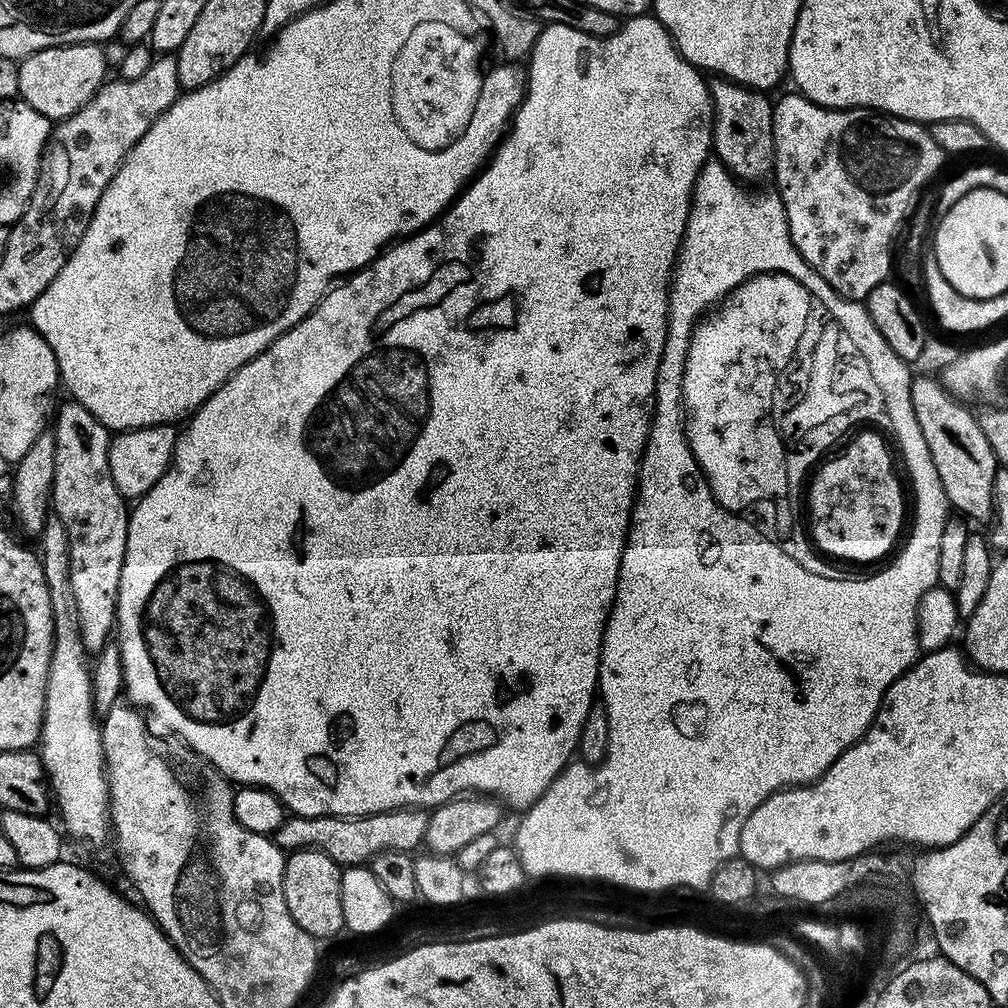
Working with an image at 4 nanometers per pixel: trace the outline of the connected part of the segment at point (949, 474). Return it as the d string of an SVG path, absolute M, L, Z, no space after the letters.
M917 375L913 379L910 386L910 402L914 406L914 418L918 418L918 426L922 426L922 438L926 438L926 446L930 446L930 458L934 462L934 470L938 470L938 478L942 482L942 490L946 494L949 505L969 521L991 521L994 515L992 510L994 478L998 461L990 442L986 442L986 434L982 430L977 413L972 413L975 411L971 407L965 406L956 397L950 395L943 383L932 376Z

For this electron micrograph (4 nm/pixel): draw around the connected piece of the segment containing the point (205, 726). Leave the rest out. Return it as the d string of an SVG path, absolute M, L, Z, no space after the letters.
M645 14L645 15L643 15L643 16L633 16L633 17L631 17L631 18L628 18L628 19L625 19L625 20L624 20L624 21L623 21L623 23L621 23L621 24L620 24L620 25L619 25L619 27L617 27L617 29L616 29L616 33L615 33L615 34L614 34L614 35L612 35L612 36L606 36L606 37L602 37L602 36L591 36L591 35L590 35L590 34L586 34L586 33L585 33L585 32L583 32L583 31L582 31L582 30L574 30L574 29L573 29L573 28L571 28L571 27L570 27L570 26L562 26L562 25L561 25L561 24L550 24L550 25L547 25L547 27L545 27L545 28L544 28L544 29L543 29L543 31L541 31L541 34L540 34L540 37L539 37L539 38L538 38L538 39L536 39L536 44L535 44L535 45L534 45L534 46L533 46L533 47L532 47L532 55L531 55L531 57L530 57L530 59L529 59L529 60L528 60L528 61L527 61L527 64L526 64L526 71L527 71L527 74L528 74L528 90L527 90L527 92L525 92L525 93L524 93L524 100L523 100L523 102L522 102L522 103L521 103L521 104L520 104L520 107L519 107L519 108L517 108L517 110L516 110L516 114L515 114L515 116L513 116L513 117L512 117L512 122L511 122L511 125L510 125L510 127L509 127L509 129L508 129L508 131L507 131L507 133L506 133L506 135L505 135L505 137L504 137L504 139L503 139L503 140L501 140L501 141L500 141L500 144L499 144L499 146L497 146L497 147L496 147L496 150L495 150L495 152L493 152L493 154L492 154L492 158L491 158L491 160L489 160L489 161L488 161L488 163L487 163L487 164L485 164L485 165L484 165L484 167L483 167L483 168L481 168L481 169L480 169L480 171L479 171L479 173L478 173L478 175L477 175L477 177L476 177L476 179L475 179L475 180L473 180L473 181L472 181L472 183L471 183L471 184L469 184L469 185L468 185L468 187L467 187L467 188L465 188L465 189L464 189L464 191L463 191L463 192L461 192L461 193L460 193L460 195L459 195L459 196L457 196L457 197L456 197L456 199L455 199L455 200L453 200L453 201L452 201L452 205L450 205L450 206L449 206L449 207L448 207L448 209L447 209L447 210L445 210L445 212L443 212L443 214L442 214L442 215L441 215L441 216L439 216L439 217L438 217L438 218L437 218L437 219L435 219L435 220L433 220L433 221L432 221L432 223L431 223L431 224L429 224L429 225L428 225L428 227L427 227L427 228L421 228L421 229L420 229L420 231L418 231L418 232L416 232L416 233L414 233L414 235L412 235L412 236L409 236L409 237L407 237L407 238L404 238L404 239L401 239L401 240L400 240L400 241L399 241L399 242L396 242L396 243L393 243L393 244L392 244L392 245L391 245L391 246L389 246L389 247L387 247L387 248L385 248L385 249L384 249L384 251L383 251L383 252L381 252L381 253L380 253L380 255L379 255L379 256L377 256L377 257L376 257L376 259L375 259L375 260L373 260L373 261L372 261L372 263L370 263L370 264L367 264L367 265L366 265L366 266L365 266L365 267L364 267L364 268L361 268L361 269L360 269L360 271L358 271L358 272L354 272L354 273L351 273L351 275L349 275L349 276L348 276L348 277L347 277L347 279L345 279L345 280L344 280L344 281L343 281L343 282L340 282L340 283L337 283L337 284L336 284L336 285L335 285L335 287L333 287L333 288L332 288L332 289L331 289L331 290L330 290L330 291L329 291L329 292L328 292L328 293L327 293L327 294L325 294L325 295L324 295L324 299L323 299L323 300L321 300L321 301L320 301L320 303L319 303L319 304L317 304L317 305L316 305L316 308L315 308L315 309L314 309L314 311L312 311L312 313L310 313L310 314L309 314L309 315L308 315L308 316L307 316L307 317L306 317L306 318L302 318L302 319L301 319L301 320L300 320L300 321L299 321L299 322L297 322L297 324L295 324L295 326L293 326L293 327L292 327L292 328L291 328L291 329L290 329L290 330L286 330L286 331L285 331L285 332L284 332L284 333L283 333L283 334L281 334L281 335L280 335L280 337L278 337L278 338L277 338L277 340L276 340L276 341L274 341L274 343L272 343L272 345L271 345L271 346L270 346L270 347L269 347L269 348L267 348L267 349L266 349L266 350L262 350L262 351L261 351L261 352L260 352L260 353L259 353L259 354L257 354L257 356L255 356L255 357L254 357L254 359L252 359L252 360L251 360L251 361L250 361L250 362L246 362L246 363L245 363L245 364L244 364L244 365L242 365L242 366L241 366L241 368L240 368L240 369L238 369L238 370L237 370L237 372L235 372L235 374L234 374L234 375L233 375L233 376L231 376L231 377L230 377L230 378L229 378L229 379L228 379L228 380L227 380L227 381L226 381L226 382L225 382L225 383L224 383L224 384L223 384L223 386L221 386L221 388L220 388L220 389L219 389L219 390L218 390L218 391L217 391L217 392L215 392L215 393L214 393L214 394L210 394L210 398L209 398L209 399L208 399L208 400L207 400L207 401L206 401L206 403L205 403L205 404L204 404L204 405L202 405L202 406L201 406L201 407L200 407L200 409L199 409L199 410L197 410L197 412L194 412L194 413L192 413L192 415L191 415L191 417L190 417L190 419L189 419L189 420L188 420L188 421L187 421L187 423L185 423L185 424L184 424L184 425L183 425L183 427L184 427L184 426L185 426L185 428L184 428L184 429L183 429L183 428L182 428L182 427L181 427L181 428L180 428L180 429L179 429L179 432L178 432L178 435L177 435L177 437L176 437L176 445L175 445L175 446L174 446L174 450L173 450L173 451L172 451L172 463L171 463L171 464L169 464L169 465L168 465L168 469L167 469L167 470L166 470L166 474L162 474L162 478L158 478L158 482L154 482L154 486L153 486L153 487L152 487L152 488L151 488L151 489L150 489L150 491L148 491L148 492L147 492L147 494L145 494L145 495L144 495L144 496L141 496L141 497L139 497L139 499L137 499L137 500L136 500L136 501L135 501L135 503L133 503L133 504L132 504L132 505L131 505L131 508L130 508L130 515L129 515L129 517L128 517L128 537L127 537L127 538L126 538L126 558L125 558L125 559L124 559L124 561L123 561L123 562L122 562L122 574L121 574L121 575L120 575L120 581L119 581L119 582L118 582L118 602L117 602L117 603L116 603L116 627L115 627L115 629L114 629L114 632L115 632L115 635L116 635L116 636L117 636L117 637L118 637L118 636L119 636L119 635L120 635L120 637L118 637L118 643L119 643L119 645L120 645L120 657L121 657L121 658L122 658L122 666L123 666L123 667L124 667L124 692L125 692L125 693L126 693L126 696L127 696L127 699L128 699L128 700L129 700L129 701L131 701L131 703L132 703L132 704L133 704L133 705L135 705L135 707L137 707L137 708L139 708L139 709L141 709L141 710L147 710L147 711L148 711L148 712L149 712L149 713L151 713L151 712L150 712L150 711L152 711L152 712L153 712L153 714L154 714L154 715L156 715L156 716L157 716L157 718L158 718L158 719L160 719L160 720L161 720L161 722L162 722L162 723L164 723L164 724L165 724L165 726L166 726L166 727L168 727L168 728L165 728L165 729L167 729L167 731L168 731L168 732L169 732L169 733L172 733L172 734L175 734L175 735L177 735L177 736L179 736L179 737L180 737L180 739L181 739L181 740L183 740L183 741L184 741L184 743L185 743L185 744L188 744L188 745L189 745L189 746L191 746L191 748L193 748L193 750L195 750L195 751L196 751L196 752L197 752L197 753L198 753L198 755L199 755L199 756L201 756L201 758L202 758L202 759L204 759L204 760L206 760L206 761L208 761L208 763L209 763L209 764L211 764L211 765L212 765L212 767L214 767L214 768L217 768L217 769L218 769L218 770L219 770L219 771L220 771L220 773L221 773L221 774L223 774L223 775L224 775L224 779L225 779L225 780L227 780L227 781L229 781L229 782L231 782L231 783L232 783L232 784L233 784L233 785L236 785L236 786L251 786L251 787L253 787L253 788L265 788L265 789L266 789L266 790L270 790L270 791L271 791L271 792L272 792L272 793L274 793L274 795L275 795L275 796L276 796L276 797L277 797L277 798L279 798L279 800L281 800L281 801L282 801L282 803L284 803L284 807L285 807L285 809L287 809L287 811L288 811L288 812L289 812L289 813L292 813L292 814L295 814L295 815L298 815L298 816L369 816L369 815L370 815L370 814L378 814L378 813L379 813L379 812L389 812L389 811L390 811L390 810L394 810L394 809L395 809L395 808L423 808L423 809L425 809L425 810L431 810L431 809L433 809L433 808L436 808L436 807L438 807L438 806L439 806L439 805L440 805L440 804L445 804L445 803L446 803L446 801L448 801L448 800L455 800L455 799L457 799L457 798L459 798L459 797L461 797L461 796L463 796L463 795L465 795L465 794L483 794L483 795L485 795L485 796L487 796L487 797L489 797L489 798L495 798L495 799L496 799L496 800L497 800L497 801L500 801L500 802L503 802L503 803L504 803L504 804L505 804L505 805L507 805L507 804L506 804L506 803L508 803L508 804L509 804L509 806L510 806L510 807L512 807L512 808L520 808L520 809L519 809L519 810L527 810L527 809L529 809L529 808L531 808L531 807L532 807L532 804L533 804L533 803L534 803L534 802L538 802L538 798L542 798L542 794L543 794L543 793L544 793L544 791L545 791L545 790L546 790L546 789L547 789L547 788L548 788L548 787L549 787L549 786L550 786L550 785L552 785L552 783L553 783L553 782L555 782L555 781L556 781L556 779L557 779L557 778L558 778L558 777L559 777L559 776L560 776L560 774L561 774L561 772L563 772L563 771L564 771L564 769L565 769L565 768L567 768L567 767L568 767L568 765L569 765L569 763L570 763L570 761L571 761L571 760L572 760L572 759L573 759L573 757L575 757L575 756L576 756L576 755L577 755L577 751L576 751L576 747L577 747L577 746L578 746L578 738L579 738L579 737L580 737L580 735L581 735L581 734L582 734L582 726L583 726L583 725L584 725L584 723L585 723L585 722L586 722L586 714L590 714L590 706L591 706L591 705L592 705L592 703L594 703L594 701L595 701L595 700L596 700L596 699L597 699L597 696L598 696L598 681L599 681L599 678L600 678L600 647L601 647L601 646L602 646L602 642L603 642L603 641L604 641L604 627L605 627L605 626L606 626L606 622L607 622L607 621L608 621L608 615L610 615L610 614L611 614L611 612L612 612L612 603L613 603L613 602L614 602L614 598L615 598L615 597L616 597L616 587L617 587L617 586L618 586L618 570L619 570L619 569L620 569L620 559L621 559L621 558L622 558L622 554L623 554L623 553L624 553L624 543L626 543L626 541L628 541L628 526L629 526L629 523L630 523L630 521L631 521L631 518L632 518L632 506L633 506L633 504L635 504L635 503L636 503L636 489L637 489L637 487L638 487L638 481L639 481L639 479L640 479L640 459L642 459L642 458L643 458L643 457L644 457L644 447L645 447L645 446L646 446L646 442L647 442L647 441L648 441L648 431L649 431L649 430L650 430L650 426L651 426L651 425L652 425L652 414L653 414L653 411L654 411L654 409L655 409L655 407L656 407L656 379L657 379L657 378L658 378L658 366L659 366L659 365L660 365L660 359L661 359L661 358L662 358L662 354L663 354L663 353L664 353L664 343L665 343L665 342L666 342L666 334L667 334L667 333L668 333L668 293L669 293L669 291L670 291L670 289L671 289L671 286L672 286L672 277L673 277L673 275L674 275L674 269L675 269L675 267L676 267L676 257L677 257L677 256L679 256L679 255L680 255L680 243L681 243L681 242L683 242L683 240L684 240L684 231L685 231L685 230L686 230L686 222L687 222L687 221L688 221L688 215L689 215L689 214L690 214L690 206L691 206L691 205L692 205L692 191L693 191L693 190L694 190L694 186L695 186L695 185L696 185L696 179L697 179L697 178L698 178L698 174L699 174L699 173L700 173L700 172L701 172L701 170L703 170L703 169L704 169L704 165L705 165L705 164L707 164L707 163L708 163L708 161L709 161L709 159L710 159L710 153L711 153L711 152L712 152L712 121L713 121L713 118L712 118L712 95L710 95L710 93L709 93L709 92L708 92L708 86L709 86L709 81L708 81L708 80L707 80L707 79L705 79L705 77L704 77L704 76L703 76L703 75L702 75L702 72L701 72L701 69L699 69L699 68L696 68L696 67L695 67L695 66L693 66L693 65L692 65L692 64L691 64L691 62L690 62L690 61L688 61L688 60L687 60L687 58L685 58L685 57L684 57L684 55L683 55L683 54L682 54L682 53L681 53L681 52L680 52L680 51L679 51L679 50L678 50L678 49L676 49L676 46L675 46L675 44L673 44L673 42L672 42L672 35L670 35L670 34L669 34L669 32L668 32L668 31L666 31L666 30L665 30L665 29L664 29L664 27L663 27L663 26L662 26L662 22L661 22L661 21L660 21L660 20L658 20L658 19L656 19L656 17L655 17L655 15L652 15L652 14Z

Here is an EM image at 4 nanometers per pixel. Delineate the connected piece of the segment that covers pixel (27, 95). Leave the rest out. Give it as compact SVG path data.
M99 43L65 44L62 48L47 48L19 61L19 99L29 104L49 122L59 122L74 114L105 83L104 52Z

